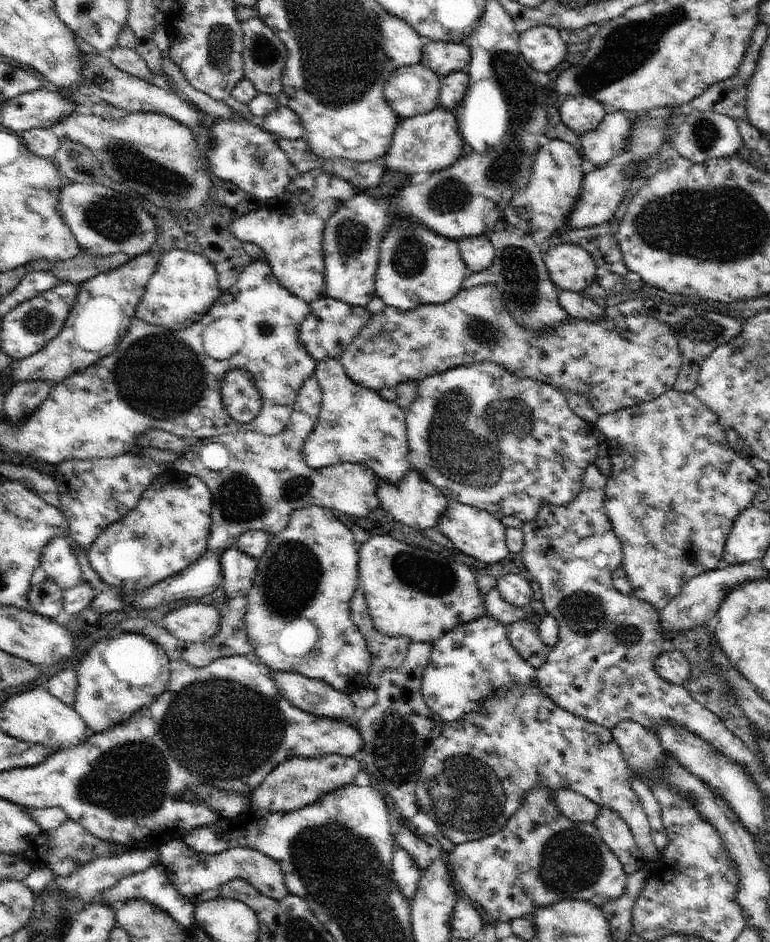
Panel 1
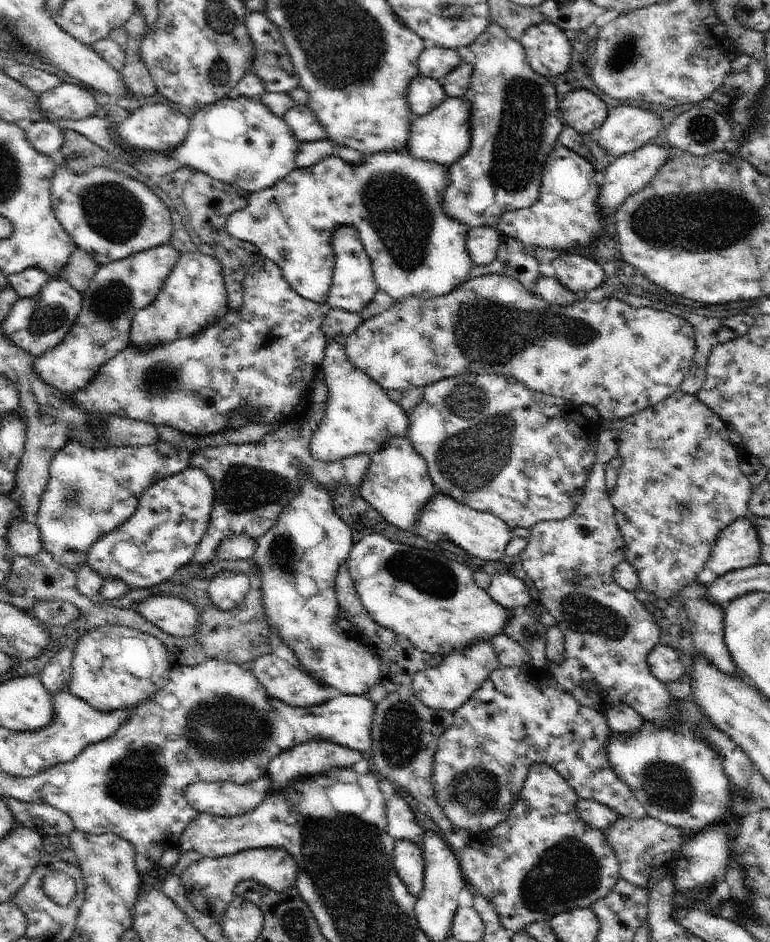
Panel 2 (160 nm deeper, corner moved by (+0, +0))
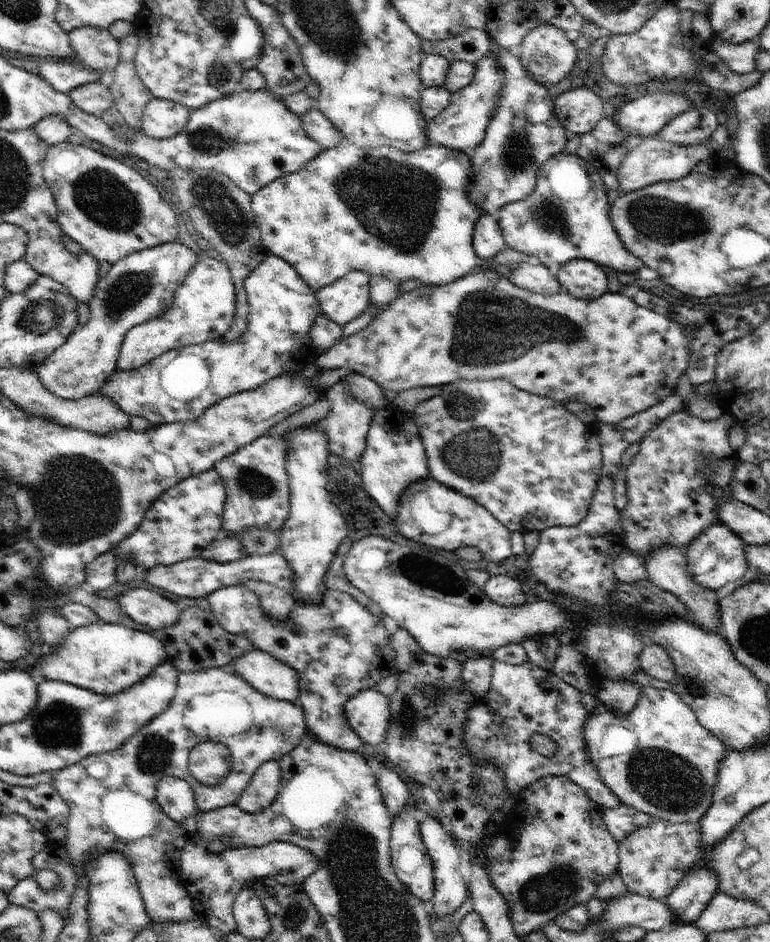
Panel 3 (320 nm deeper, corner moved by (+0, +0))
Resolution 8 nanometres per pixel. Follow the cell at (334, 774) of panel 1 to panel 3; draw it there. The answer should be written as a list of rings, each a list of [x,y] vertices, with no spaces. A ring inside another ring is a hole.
[[[244,584],[220,588],[216,592],[212,592],[206,600],[210,604],[210,613],[230,635],[246,636],[254,644],[255,650],[268,652],[276,660],[294,668],[294,672],[298,676],[298,688],[300,688],[297,703],[306,712],[307,730],[314,734],[314,738],[324,744],[334,746],[334,748],[340,748],[346,752],[356,752],[363,742],[346,722],[344,704],[346,704],[346,700],[358,696],[358,692],[373,689],[382,678],[386,678],[395,671],[395,667],[392,666],[392,660],[396,658],[394,648],[392,648],[393,635],[388,632],[388,628],[384,626],[380,616],[376,616],[368,608],[362,607],[362,604],[358,604],[346,592],[330,589],[322,596],[322,602],[318,602],[318,604],[302,606],[302,604],[296,603],[290,616],[286,616],[286,620],[270,620],[268,614],[264,612],[264,608],[260,606],[260,598]]]

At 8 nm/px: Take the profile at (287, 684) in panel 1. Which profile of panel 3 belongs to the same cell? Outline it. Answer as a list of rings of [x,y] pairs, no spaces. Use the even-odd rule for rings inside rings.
[[[254,650],[232,660],[230,670],[242,676],[252,688],[278,701],[297,702],[300,688],[294,668],[268,652]]]

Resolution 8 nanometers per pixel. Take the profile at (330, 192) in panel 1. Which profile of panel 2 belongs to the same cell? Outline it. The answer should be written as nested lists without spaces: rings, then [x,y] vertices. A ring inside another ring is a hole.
[[[406,149],[365,155],[358,164],[350,164],[339,156],[327,156],[309,167],[296,167],[276,184],[250,193],[248,204],[228,217],[226,230],[237,239],[255,244],[263,258],[273,260],[282,269],[288,284],[308,300],[325,301],[335,269],[333,234],[348,225],[357,232],[369,256],[379,290],[396,301],[409,296],[441,297],[466,282],[474,267],[467,249],[471,228],[452,218],[443,207],[446,189],[451,183],[449,168],[414,158]]]

